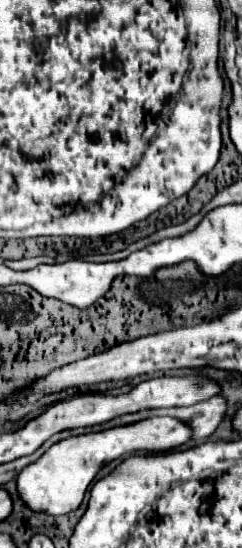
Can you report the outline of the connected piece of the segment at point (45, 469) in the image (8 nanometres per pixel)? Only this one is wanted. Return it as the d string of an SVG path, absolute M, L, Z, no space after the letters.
M154 416L154 418L138 420L134 424L108 428L102 432L68 436L56 442L54 446L50 446L36 462L28 464L20 472L20 476L16 478L18 492L20 492L20 498L34 512L48 512L50 516L68 514L82 504L84 492L88 484L94 480L96 472L102 468L102 464L108 464L136 450L164 452L164 450L182 446L190 438L192 438L192 428L188 428L188 424L184 424L182 420L176 420L170 416Z

